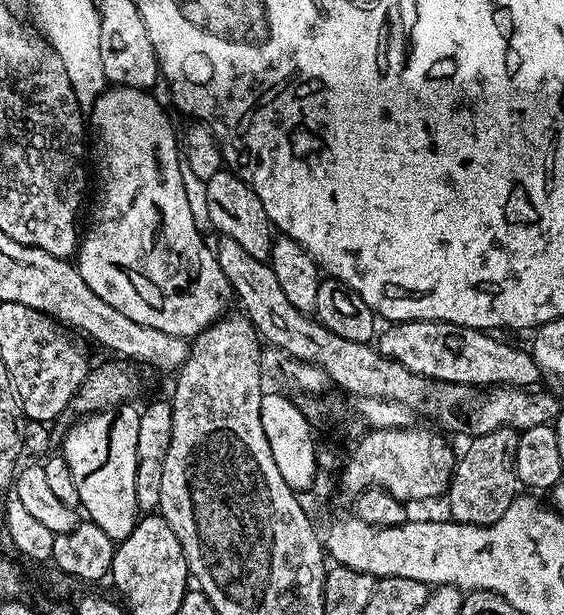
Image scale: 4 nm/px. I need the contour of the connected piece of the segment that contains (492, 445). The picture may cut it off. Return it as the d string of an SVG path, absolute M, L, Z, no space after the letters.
M510 427L492 429L492 433L473 436L466 452L457 456L454 474L450 476L448 500L449 518L455 523L467 523L477 527L491 527L504 513L520 491L516 477L516 445L519 432Z

